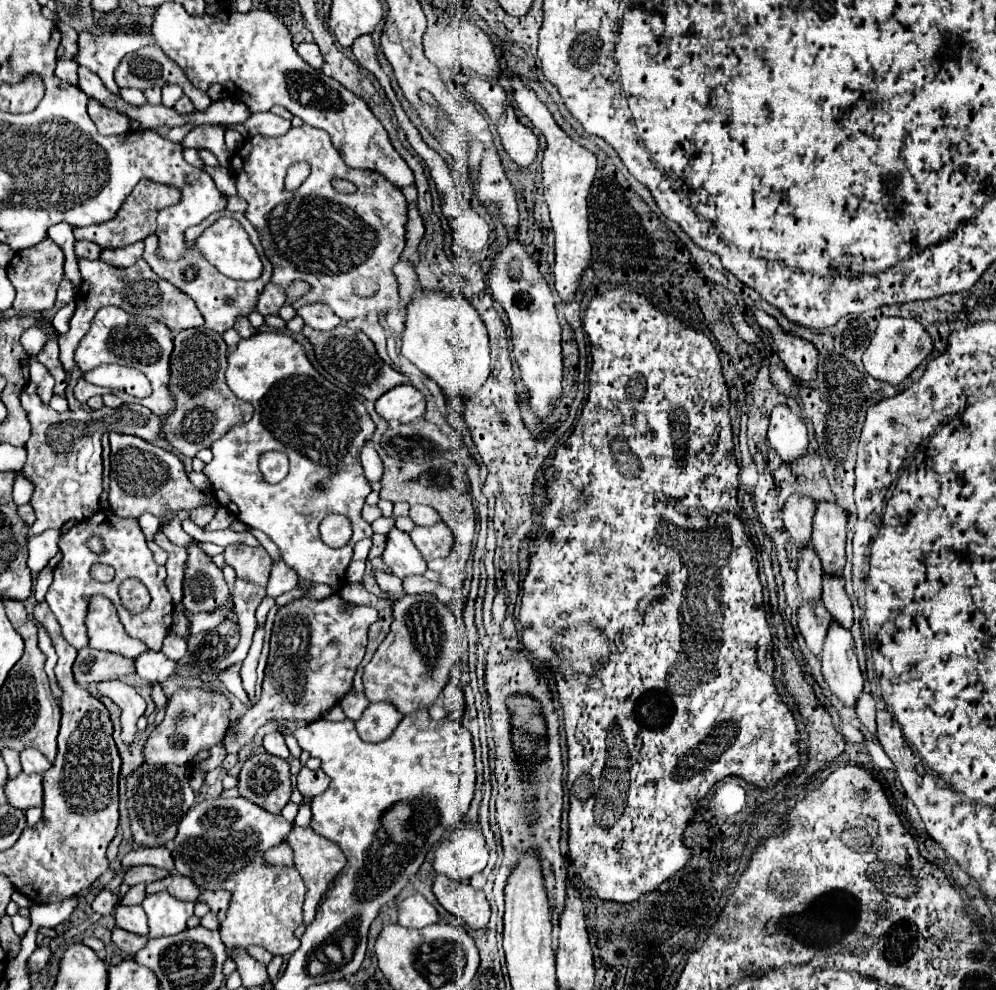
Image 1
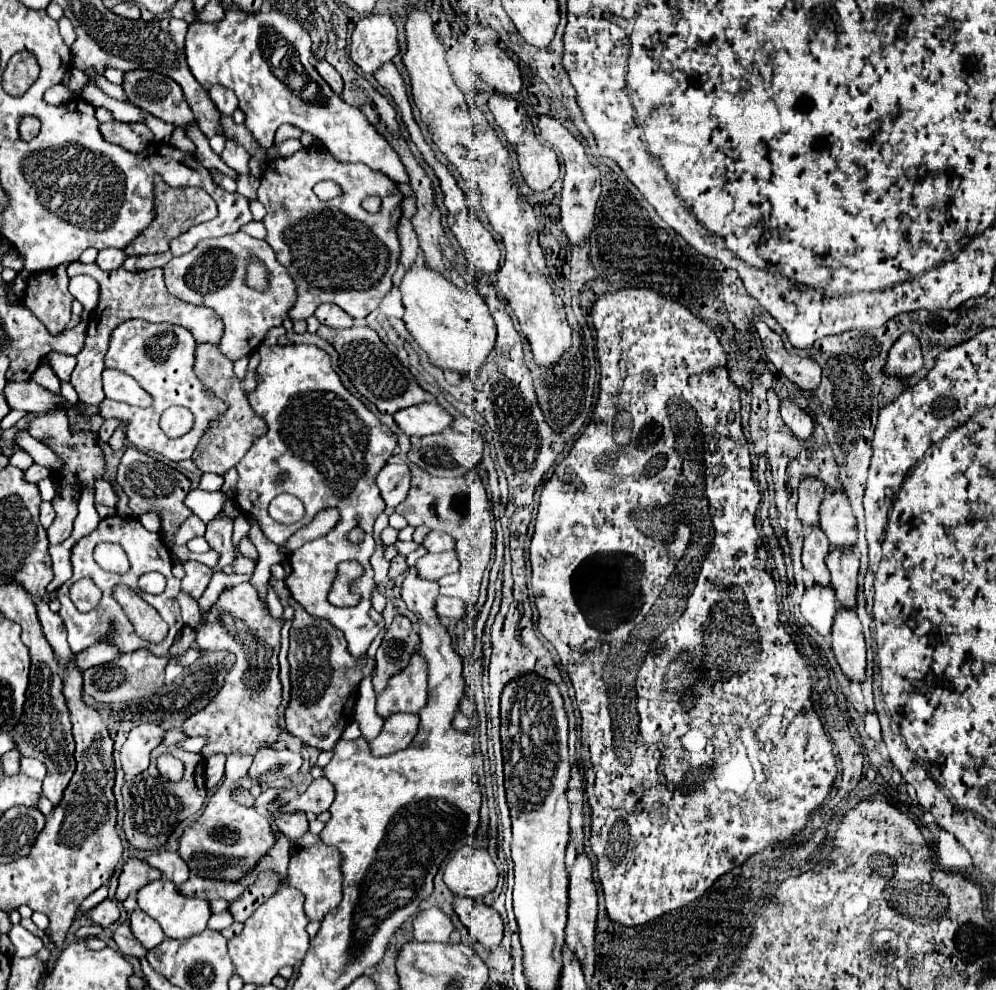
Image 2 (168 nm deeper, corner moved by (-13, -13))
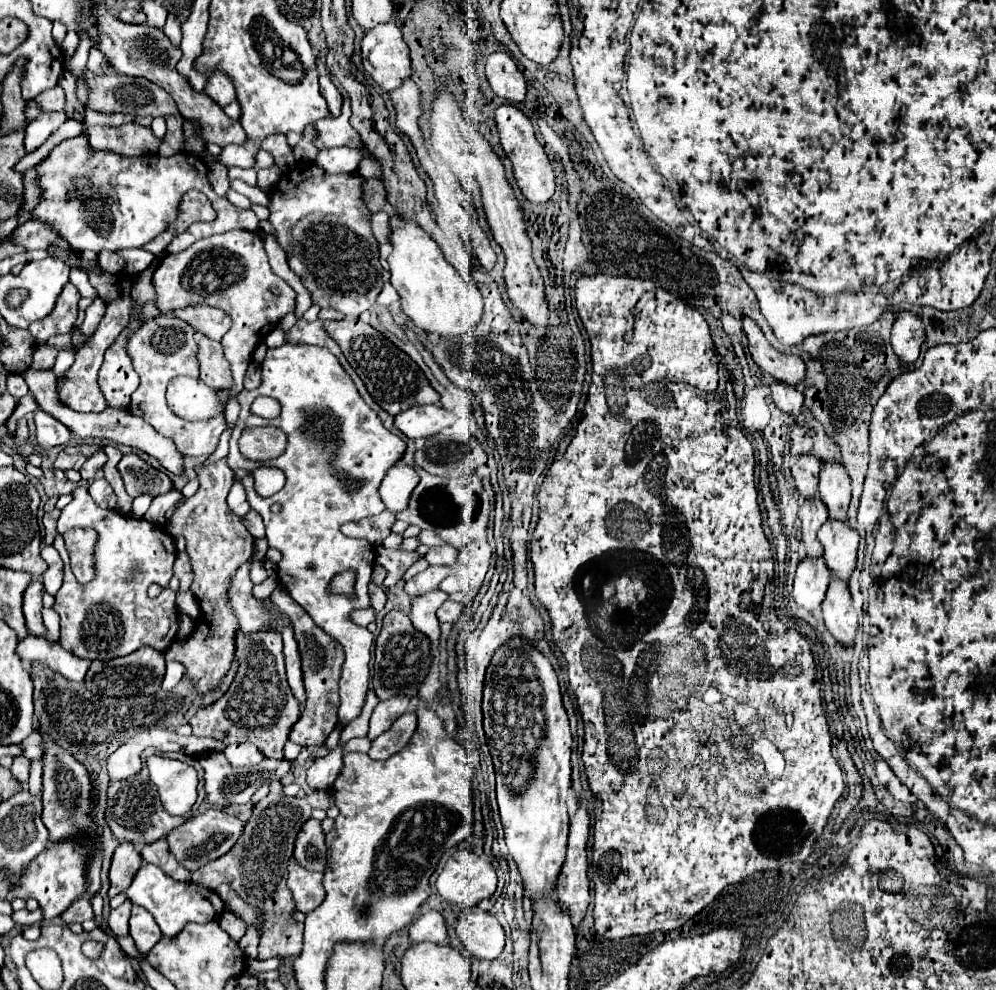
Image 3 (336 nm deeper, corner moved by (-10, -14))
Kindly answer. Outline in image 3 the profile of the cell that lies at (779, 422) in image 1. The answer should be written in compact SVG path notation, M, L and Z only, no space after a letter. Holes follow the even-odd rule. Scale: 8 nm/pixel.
M776 380L776 382L770 384L770 390L772 390L772 400L774 400L774 404L776 404L782 412L786 412L786 414L790 414L790 416L798 416L798 414L800 414L804 396L802 396L794 386Z

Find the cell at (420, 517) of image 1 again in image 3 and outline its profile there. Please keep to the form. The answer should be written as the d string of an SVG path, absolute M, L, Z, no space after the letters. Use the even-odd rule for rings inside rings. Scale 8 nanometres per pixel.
M436 546L426 554L426 560L430 566L454 566L456 564L458 550L452 546Z

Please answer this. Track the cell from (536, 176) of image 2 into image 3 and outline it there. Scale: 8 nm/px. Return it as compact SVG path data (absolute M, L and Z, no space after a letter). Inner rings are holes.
M504 104L496 110L496 124L500 134L500 144L504 148L504 154L510 158L514 168L514 180L518 188L522 190L524 198L532 204L544 204L554 196L556 184L554 184L554 170L552 164L542 148L542 144L534 136L534 126L524 112L512 104Z

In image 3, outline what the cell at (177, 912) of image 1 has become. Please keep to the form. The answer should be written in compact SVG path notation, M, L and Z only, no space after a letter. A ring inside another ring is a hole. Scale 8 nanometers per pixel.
M142 862L140 870L134 876L134 882L128 886L126 896L132 904L142 904L156 920L164 936L176 936L186 922L214 922L224 912L224 902L214 890L208 890L194 882L180 882L170 878L158 866Z

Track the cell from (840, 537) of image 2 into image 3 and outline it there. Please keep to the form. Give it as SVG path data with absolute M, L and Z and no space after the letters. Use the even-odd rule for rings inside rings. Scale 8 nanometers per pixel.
M824 462L820 470L820 498L828 508L830 518L846 520L850 504L850 476L842 462Z

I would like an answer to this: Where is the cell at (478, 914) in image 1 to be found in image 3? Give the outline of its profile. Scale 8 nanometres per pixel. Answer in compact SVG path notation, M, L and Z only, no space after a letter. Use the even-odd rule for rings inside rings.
M464 908L456 922L462 946L478 960L494 960L504 950L504 928L490 914L478 908Z

